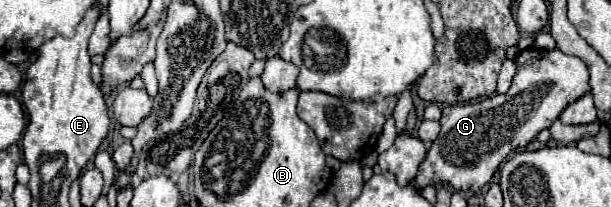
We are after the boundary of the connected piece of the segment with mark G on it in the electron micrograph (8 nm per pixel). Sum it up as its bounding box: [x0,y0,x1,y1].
[415,47,591,191]

